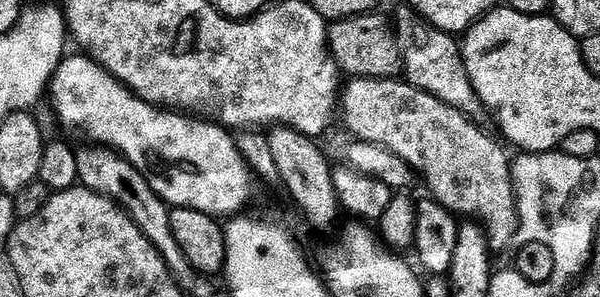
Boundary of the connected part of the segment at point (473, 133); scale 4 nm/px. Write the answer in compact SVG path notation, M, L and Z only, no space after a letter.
M355 78L352 79L350 83L352 84L349 85L348 88L346 85L346 88L341 94L341 120L343 116L344 122L347 123L348 130L352 132L352 137L354 137L355 140L364 140L370 144L380 144L389 150L393 150L395 154L400 156L402 160L406 161L411 168L415 169L421 175L422 181L424 178L427 182L428 190L431 191L428 193L430 193L434 199L438 200L444 208L449 209L452 214L460 214L459 212L472 212L472 214L475 215L472 217L478 218L481 221L488 237L495 238L495 236L500 236L501 239L507 240L510 236L514 237L516 235L519 227L519 214L515 202L515 186L511 182L512 163L509 161L509 156L507 160L506 154L503 153L504 145L500 143L498 139L496 139L497 141L490 140L490 138L482 132L484 129L480 127L480 125L474 124L474 122L467 119L467 117L461 115L453 106L441 102L433 94L417 90L412 84L408 84L402 79L374 80Z

